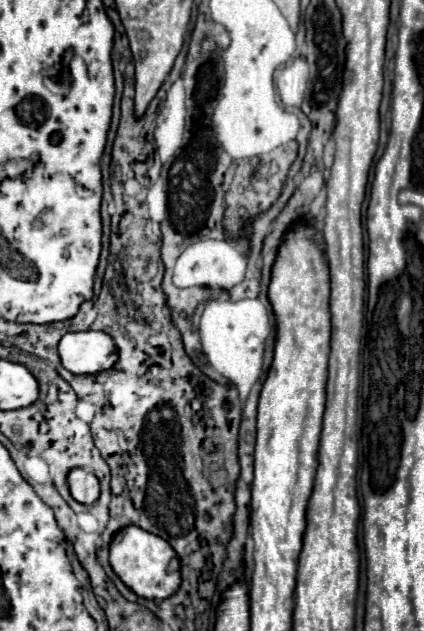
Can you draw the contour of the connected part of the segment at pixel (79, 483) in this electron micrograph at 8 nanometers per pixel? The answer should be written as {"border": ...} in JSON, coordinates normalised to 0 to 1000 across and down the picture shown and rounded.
{"border":[[[175,742],[160,751],[160,770],[165,770],[170,786],[189,799],[203,799],[203,802],[217,802],[231,792],[231,786],[236,786],[236,764],[231,764],[231,758],[222,751],[193,745],[193,742]]]}

